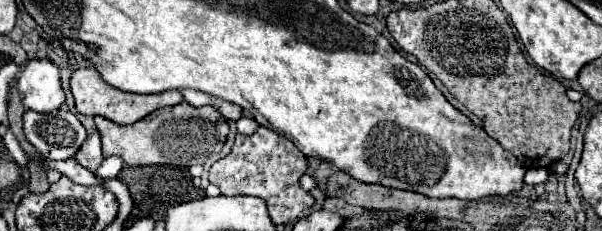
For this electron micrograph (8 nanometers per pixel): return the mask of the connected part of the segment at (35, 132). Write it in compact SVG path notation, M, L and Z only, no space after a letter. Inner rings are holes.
M66 107L52 113L24 113L24 135L44 159L68 159L86 141L86 129Z

